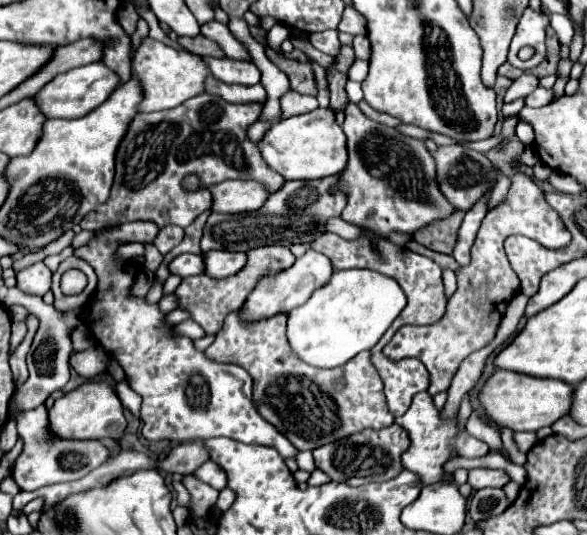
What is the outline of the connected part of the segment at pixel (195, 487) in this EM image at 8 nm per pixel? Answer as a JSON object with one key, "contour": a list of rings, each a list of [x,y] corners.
{"contour":[[[186,476],[184,486],[188,488],[188,492],[192,496],[192,512],[196,516],[206,516],[210,506],[218,500],[219,491],[208,484],[202,484],[194,476]]]}

